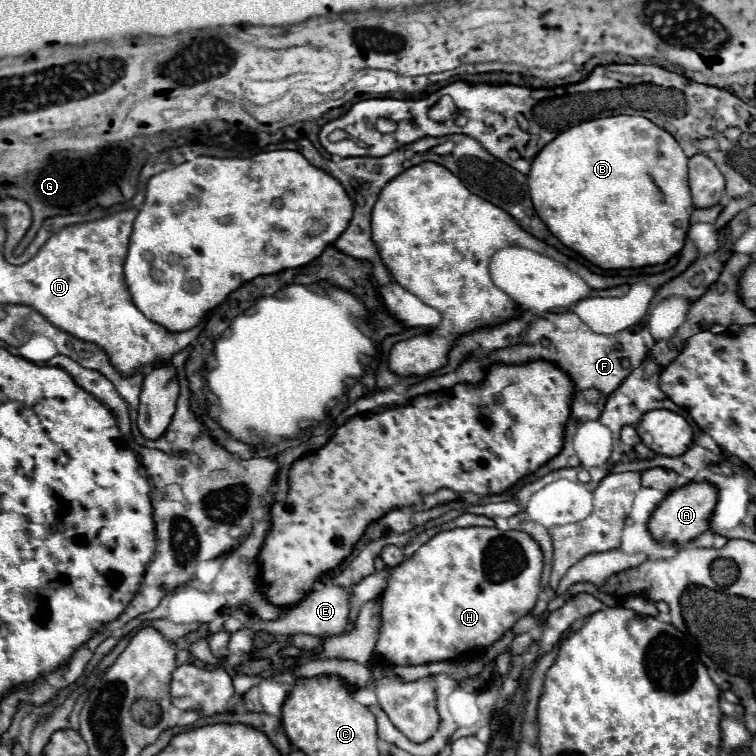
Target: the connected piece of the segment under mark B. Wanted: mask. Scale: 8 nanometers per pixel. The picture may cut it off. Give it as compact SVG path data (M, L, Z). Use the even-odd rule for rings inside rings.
M608 116L608 118L598 118L598 120L590 120L590 122L582 122L578 126L572 126L568 130L564 130L562 134L558 134L552 142L548 142L540 154L532 160L532 168L528 174L528 184L532 182L532 204L534 210L538 212L538 216L546 222L548 230L570 250L578 252L582 258L586 258L590 264L602 268L602 270L628 270L628 268L644 268L644 266L656 266L656 264L664 264L668 262L672 256L676 256L686 240L686 232L688 232L688 220L690 214L694 210L692 206L692 198L690 198L690 188L688 188L688 158L682 152L682 148L678 146L678 142L672 138L672 134L668 134L666 130L658 128L656 124L652 124L648 118L644 116Z

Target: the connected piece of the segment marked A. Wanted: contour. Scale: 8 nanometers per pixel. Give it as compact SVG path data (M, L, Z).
M690 482L684 488L672 490L648 520L648 532L656 542L686 544L710 528L710 516L716 504L716 488L708 482Z

